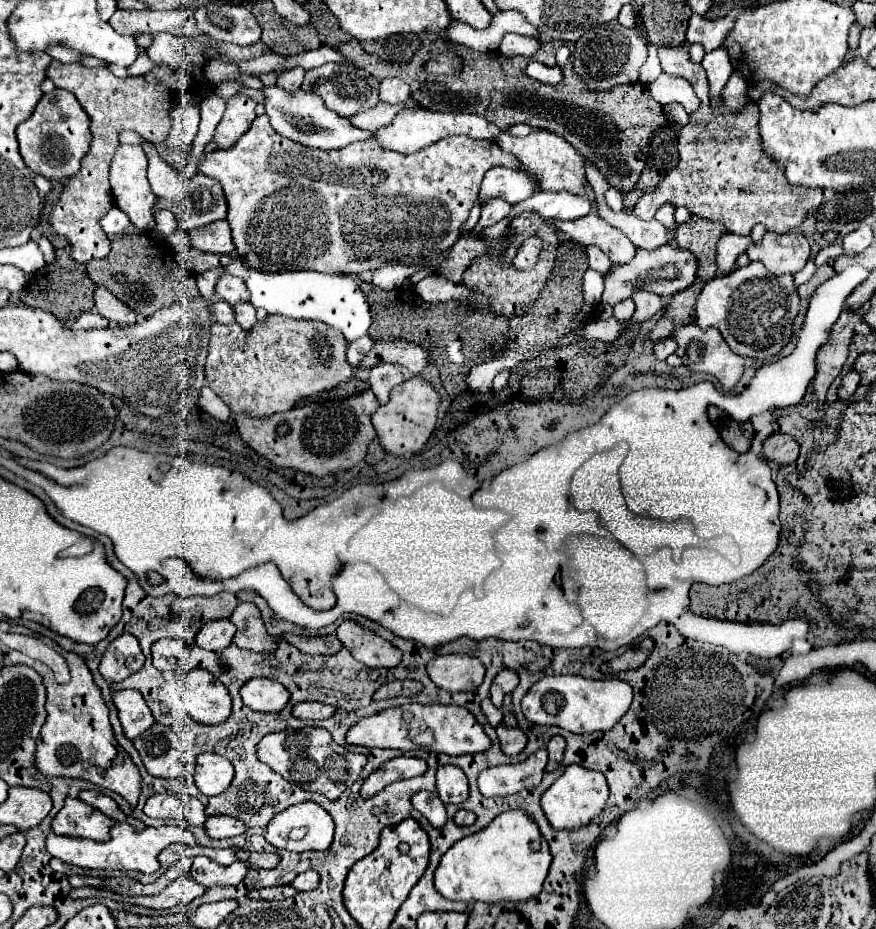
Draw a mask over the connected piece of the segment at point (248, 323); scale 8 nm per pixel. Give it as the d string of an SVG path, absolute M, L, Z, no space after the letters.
M238 302L234 306L234 312L236 312L236 322L246 330L250 332L252 326L256 324L256 308L248 302Z

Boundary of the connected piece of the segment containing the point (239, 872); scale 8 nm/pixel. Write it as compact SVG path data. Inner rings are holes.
M196 856L192 864L192 878L202 884L204 888L212 886L236 886L244 880L248 874L248 866L244 862L234 862L228 868L220 866L218 862L212 862L210 858Z

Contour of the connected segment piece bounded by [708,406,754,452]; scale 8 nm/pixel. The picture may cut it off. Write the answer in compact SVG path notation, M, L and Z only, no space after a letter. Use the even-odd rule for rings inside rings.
M710 406L708 408L708 416L710 416L710 422L714 424L714 428L720 432L722 440L736 452L748 452L750 448L750 440L754 436L754 430L752 430L752 424L750 422L736 422L732 420L724 410L716 408L716 406Z

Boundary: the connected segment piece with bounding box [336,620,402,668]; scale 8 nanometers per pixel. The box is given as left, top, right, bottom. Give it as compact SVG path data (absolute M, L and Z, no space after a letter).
M344 620L338 626L336 636L358 662L370 668L394 668L402 660L400 650L396 650L388 640L380 638L372 630L362 628L354 620Z

